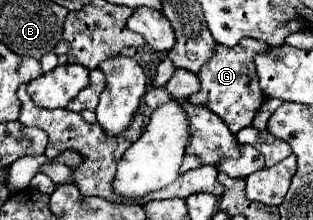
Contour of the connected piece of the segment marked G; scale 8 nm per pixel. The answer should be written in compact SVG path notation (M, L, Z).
M242 39L240 45L236 45L236 47L216 45L214 57L198 73L200 91L194 93L194 95L190 95L188 103L208 107L212 113L216 113L228 125L228 129L234 135L240 129L250 127L252 119L254 119L254 115L258 111L258 107L266 99L264 91L260 89L258 75L254 71L254 55L258 55L258 51L266 51L266 47L268 45L262 43L262 41L258 41L258 39Z

